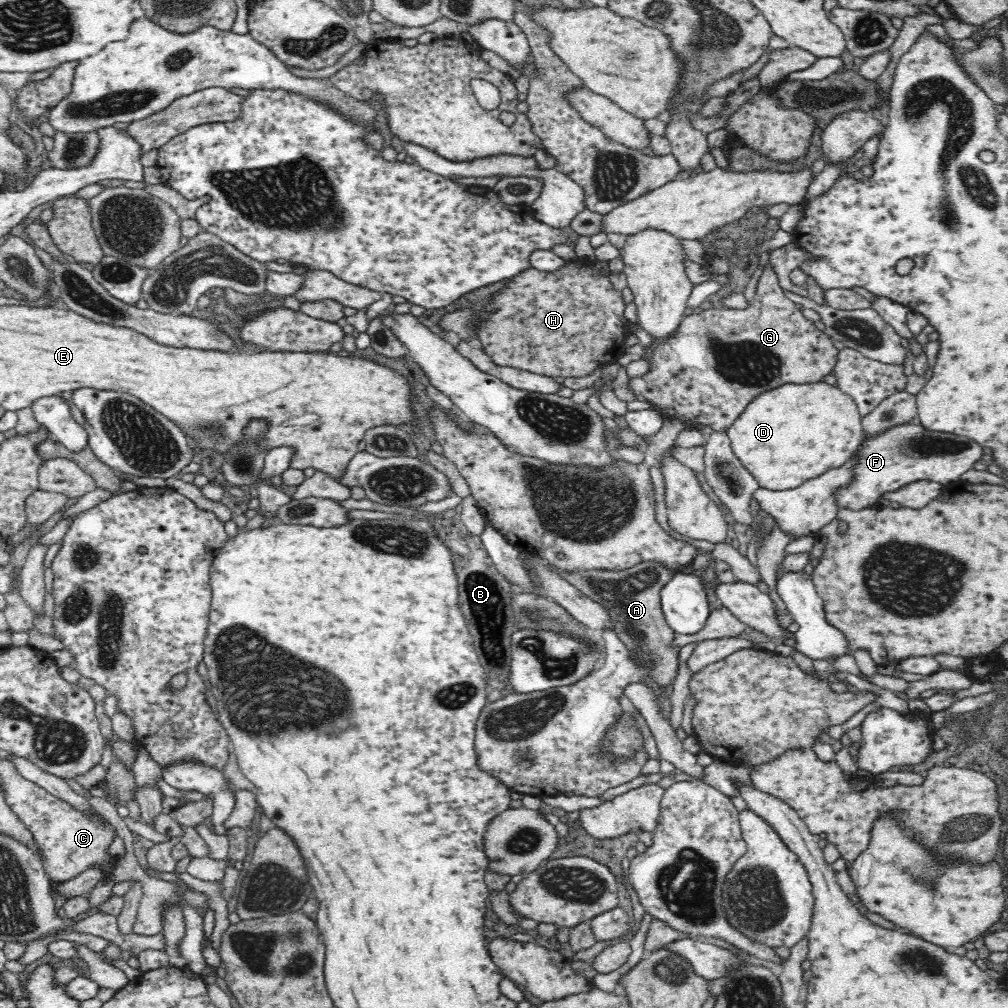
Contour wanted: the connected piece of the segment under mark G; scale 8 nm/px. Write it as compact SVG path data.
M769 262L760 276L759 284L757 285L755 294L750 301L750 306L745 309L723 309L721 308L707 308L699 312L693 311L687 313L682 317L680 324L677 326L676 332L669 337L664 337L653 343L651 352L648 354L648 370L644 371L641 376L627 376L627 388L632 391L636 398L646 400L651 405L663 420L680 420L686 429L697 429L698 426L710 427L713 432L727 432L727 430L734 424L734 421L746 410L747 405L750 404L759 394L774 390L778 386L784 384L808 384L813 382L820 382L827 374L831 374L834 368L834 363L837 359L837 349L828 337L825 331L820 331L815 325L814 321L802 315L802 310L796 306L794 301L791 301L784 293L783 289L778 283L778 279Z

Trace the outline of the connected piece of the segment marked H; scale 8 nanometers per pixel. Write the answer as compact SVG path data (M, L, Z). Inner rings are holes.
M583 260L570 261L567 262L562 270L556 270L554 272L542 272L530 267L528 270L522 271L521 274L512 278L512 282L506 285L500 292L493 294L492 302L484 306L482 312L480 312L480 315L482 315L482 324L480 324L480 330L476 332L489 358L498 366L519 368L520 370L526 370L536 374L545 374L546 376L552 376L554 378L584 376L594 370L597 364L606 365L616 362L617 358L626 348L626 346L624 346L624 340L628 336L627 326L629 324L629 322L624 319L623 315L626 305L624 301L622 301L621 292L612 287L609 278L602 278L602 276L592 273L590 267L588 267L589 263L590 261Z

